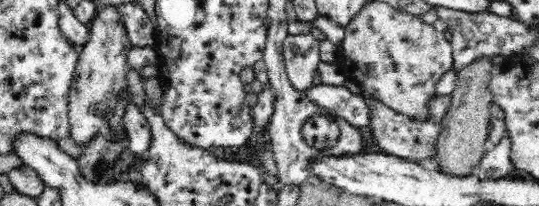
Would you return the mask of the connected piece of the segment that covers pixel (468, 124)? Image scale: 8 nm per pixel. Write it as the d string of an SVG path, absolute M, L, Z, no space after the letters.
M477 58L471 64L465 66L458 72L458 80L455 90L452 92L450 107L445 113L445 117L440 121L441 132L437 140L436 161L439 165L439 171L447 173L449 176L469 176L474 174L479 161L485 156L485 140L487 140L490 130L490 121L492 120L491 104L492 94L489 90L491 76L493 72L492 58Z

